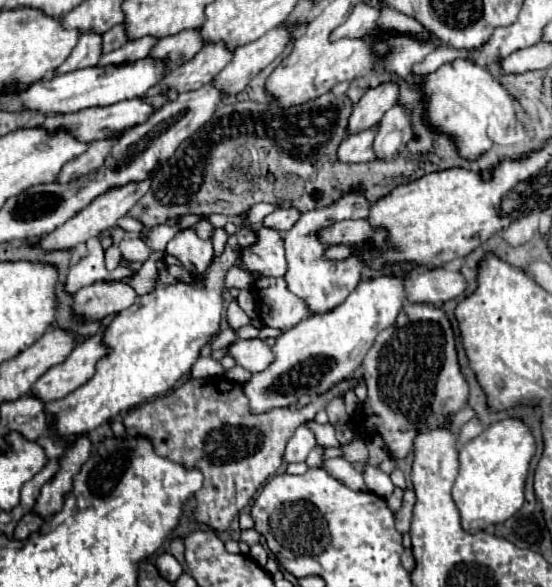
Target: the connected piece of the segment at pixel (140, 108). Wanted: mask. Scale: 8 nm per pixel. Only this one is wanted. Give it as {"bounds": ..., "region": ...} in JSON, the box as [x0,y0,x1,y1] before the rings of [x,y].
{"bounds":[41,98,155,142],"region":[[[133,98],[99,110],[81,110],[79,114],[59,114],[59,118],[45,118],[41,126],[47,126],[47,130],[71,126],[71,130],[75,130],[75,138],[81,142],[93,142],[145,124],[153,112],[155,106],[151,106],[145,98]]]}

